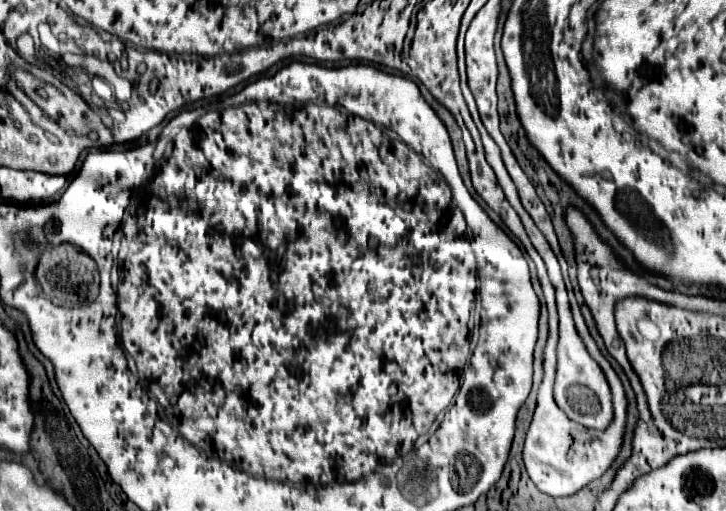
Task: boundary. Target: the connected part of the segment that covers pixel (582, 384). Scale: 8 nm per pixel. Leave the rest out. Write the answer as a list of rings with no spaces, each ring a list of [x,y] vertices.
[[[465,93],[465,99],[467,99],[467,105],[469,105],[469,111],[471,111],[471,117],[481,133],[481,139],[483,139],[483,147],[485,147],[485,157],[487,157],[487,163],[491,165],[491,169],[495,171],[497,175],[497,181],[507,197],[507,201],[511,203],[511,207],[517,211],[517,215],[521,217],[523,225],[525,225],[525,231],[531,239],[531,243],[535,245],[537,253],[541,255],[541,259],[545,261],[545,267],[547,267],[547,273],[549,273],[549,279],[555,287],[555,293],[557,293],[557,311],[559,311],[559,343],[557,343],[557,375],[555,375],[555,387],[553,387],[553,397],[555,397],[555,403],[567,413],[569,419],[589,427],[589,429],[605,429],[605,425],[609,425],[609,421],[613,419],[613,405],[611,405],[611,393],[609,393],[609,385],[605,381],[605,375],[601,373],[599,365],[591,359],[591,355],[587,353],[583,341],[579,339],[577,331],[575,331],[575,325],[573,325],[573,317],[571,317],[571,309],[569,309],[569,301],[567,301],[567,291],[565,291],[565,283],[563,283],[563,277],[561,277],[561,269],[559,269],[559,263],[557,263],[557,257],[555,253],[551,251],[549,243],[545,241],[545,237],[541,235],[541,231],[535,227],[533,219],[529,217],[529,213],[525,213],[521,201],[519,201],[519,195],[517,195],[517,189],[501,161],[501,153],[497,149],[497,143],[489,137],[489,133],[485,131],[479,115],[477,115],[477,107],[475,107],[475,101],[471,99],[469,93]]]

